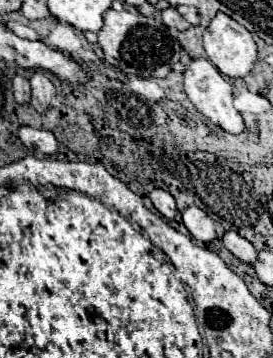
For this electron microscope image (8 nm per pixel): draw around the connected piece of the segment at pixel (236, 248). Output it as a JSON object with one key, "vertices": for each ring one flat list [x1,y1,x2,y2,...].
{"vertices":[[225,232,223,244,225,244,225,248,227,248,231,254,235,254,239,260,243,260,243,262,247,262,247,264,255,264,257,252,255,252,253,244,251,244,249,240,245,240,243,236,239,236,237,232]]}

